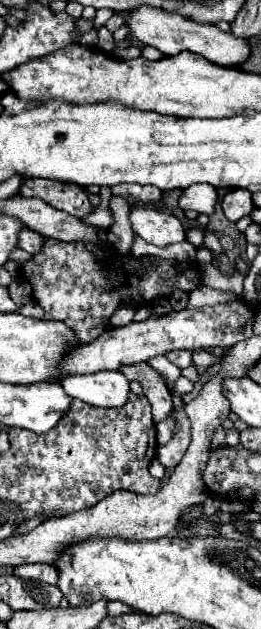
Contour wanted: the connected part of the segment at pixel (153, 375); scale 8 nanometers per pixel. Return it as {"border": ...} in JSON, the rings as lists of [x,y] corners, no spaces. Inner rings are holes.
{"border":[[[147,362],[141,364],[131,364],[131,366],[121,366],[119,368],[131,382],[139,382],[143,388],[143,394],[151,404],[152,417],[155,422],[163,420],[171,410],[171,394],[161,378],[161,374],[151,368]]]}

